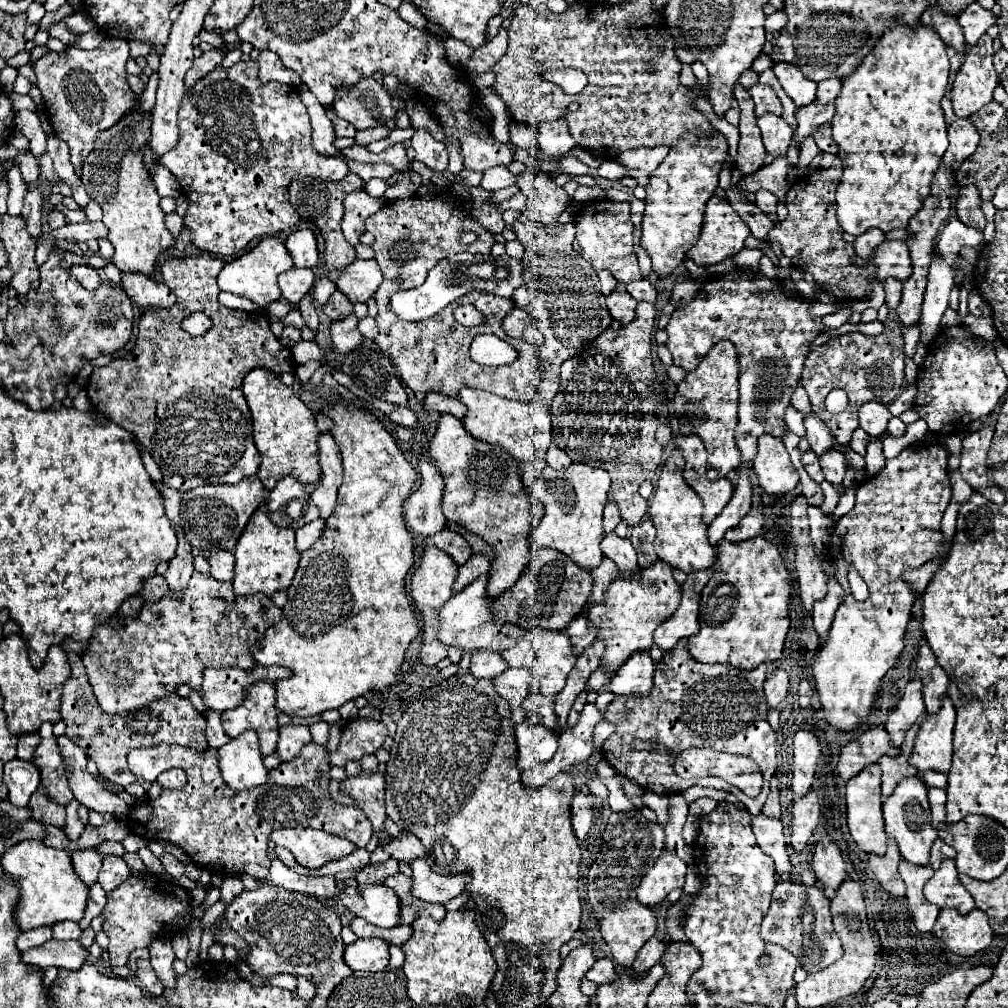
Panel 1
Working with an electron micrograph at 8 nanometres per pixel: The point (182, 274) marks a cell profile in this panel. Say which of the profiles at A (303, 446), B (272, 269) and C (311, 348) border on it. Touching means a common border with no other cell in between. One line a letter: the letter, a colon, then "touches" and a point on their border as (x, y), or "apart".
A: touches (251, 413)
B: touches (217, 277)
C: touches (292, 356)

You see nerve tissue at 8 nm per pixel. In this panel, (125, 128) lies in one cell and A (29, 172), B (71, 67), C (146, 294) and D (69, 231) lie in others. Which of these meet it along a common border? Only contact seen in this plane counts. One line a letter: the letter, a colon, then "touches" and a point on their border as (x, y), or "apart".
A: apart
B: touches (108, 128)
C: touches (139, 272)
D: touches (107, 228)

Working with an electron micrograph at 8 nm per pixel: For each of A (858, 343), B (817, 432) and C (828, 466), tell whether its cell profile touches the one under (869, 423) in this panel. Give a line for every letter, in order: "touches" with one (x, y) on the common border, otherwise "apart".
A: touches (866, 402)
B: apart
C: apart

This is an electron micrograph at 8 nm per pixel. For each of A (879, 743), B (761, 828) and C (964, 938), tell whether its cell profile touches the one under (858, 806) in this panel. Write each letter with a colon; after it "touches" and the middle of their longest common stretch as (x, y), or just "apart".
A: touches (861, 770)
B: apart
C: apart

